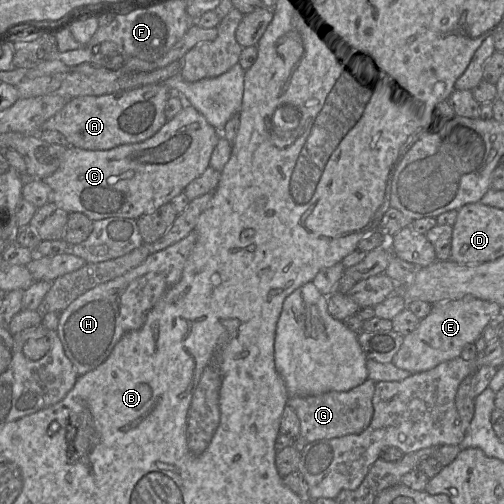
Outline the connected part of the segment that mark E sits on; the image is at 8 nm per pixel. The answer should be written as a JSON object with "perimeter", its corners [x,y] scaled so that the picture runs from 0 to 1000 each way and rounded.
{"perimeter":[[[938,587],[865,601],[853,623],[833,637],[829,649],[802,667],[802,679],[778,720],[794,732],[823,742],[903,712],[915,704],[925,685],[942,681],[950,669],[958,667],[962,649],[994,619],[996,609],[990,603]]]}

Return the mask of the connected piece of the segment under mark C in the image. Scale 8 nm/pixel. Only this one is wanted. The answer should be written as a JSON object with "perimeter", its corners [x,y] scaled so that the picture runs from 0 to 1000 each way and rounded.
{"perimeter":[[[367,206],[357,222],[353,222],[339,238],[333,238],[317,258],[302,272],[274,284],[246,286],[230,290],[216,298],[169,298],[147,290],[133,292],[133,300],[127,308],[127,317],[119,325],[117,333],[99,349],[91,351],[83,359],[101,373],[101,401],[111,405],[117,413],[125,415],[133,423],[157,421],[171,427],[183,438],[202,437],[220,431],[248,431],[274,435],[282,427],[308,419],[317,409],[337,401],[347,389],[361,383],[369,369],[401,347],[409,333],[417,329],[417,312],[421,300],[429,292],[437,266],[423,250],[419,250],[409,234],[391,220],[383,210]]]}

